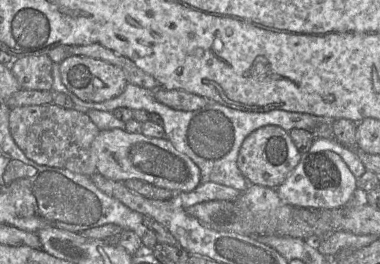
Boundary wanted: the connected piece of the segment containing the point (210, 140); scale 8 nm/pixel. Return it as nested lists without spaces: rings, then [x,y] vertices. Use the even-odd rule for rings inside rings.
[[[53,63],[52,90],[68,96],[77,107],[82,107],[86,113],[89,109],[112,112],[117,108],[126,107],[132,110],[146,110],[157,113],[162,117],[165,138],[167,138],[180,152],[187,155],[200,169],[202,183],[193,191],[178,193],[180,196],[172,198],[176,207],[187,209],[202,202],[213,200],[236,201],[244,192],[249,182],[243,176],[237,165],[237,158],[244,140],[255,130],[267,126],[279,126],[289,132],[292,129],[315,131],[318,127],[331,122],[329,119],[308,113],[272,110],[269,112],[243,111],[227,107],[219,103],[211,103],[195,111],[180,111],[170,108],[154,97],[154,91],[128,83],[123,93],[104,102],[86,102],[71,92],[63,83],[60,74],[60,64]],[[206,181],[219,185],[210,185]]]

